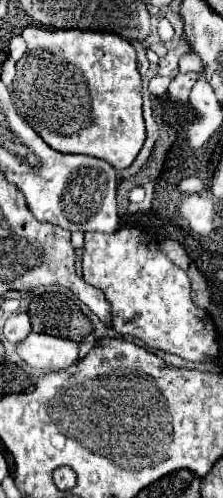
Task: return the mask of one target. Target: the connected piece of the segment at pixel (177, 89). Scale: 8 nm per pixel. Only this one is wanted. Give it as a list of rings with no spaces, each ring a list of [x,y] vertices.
[[[178,73],[174,79],[172,79],[172,83],[170,83],[170,87],[168,87],[168,93],[170,93],[170,97],[174,99],[174,101],[188,101],[188,95],[190,95],[190,91],[192,91],[192,85],[196,83],[200,79],[200,73]]]

